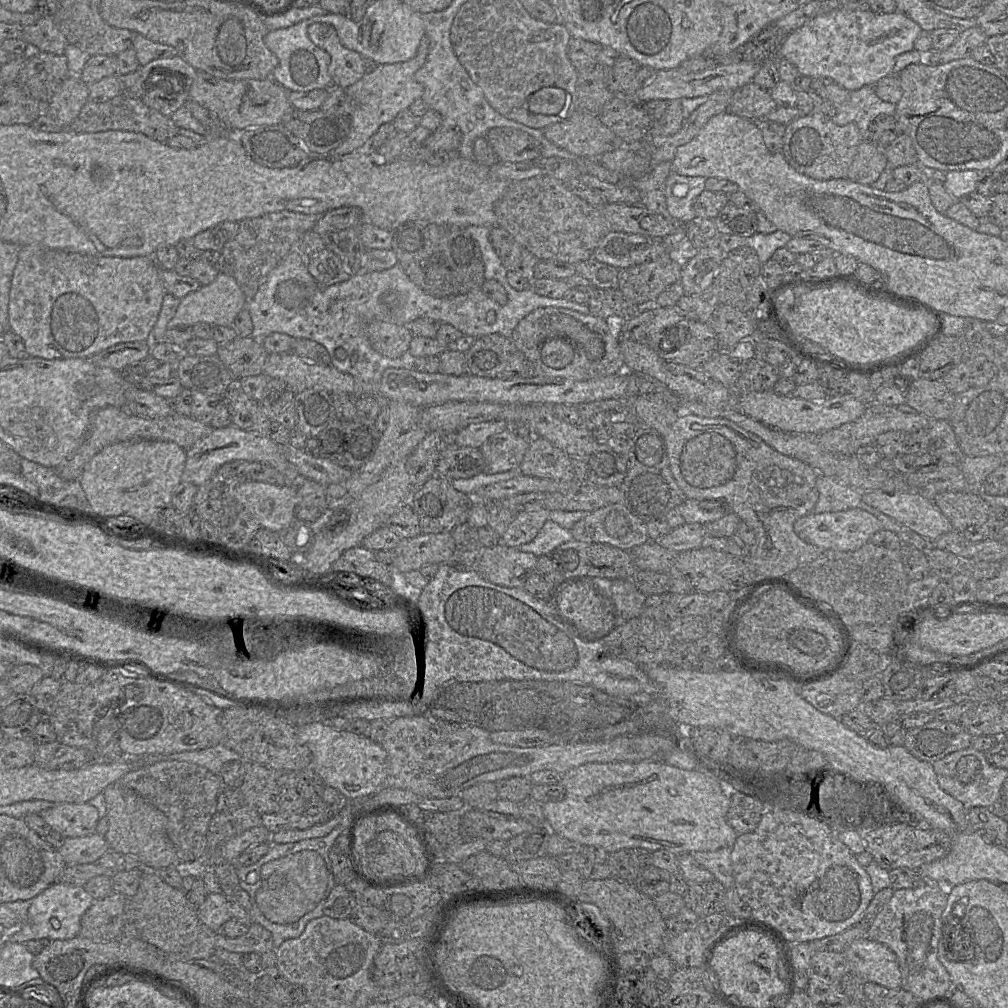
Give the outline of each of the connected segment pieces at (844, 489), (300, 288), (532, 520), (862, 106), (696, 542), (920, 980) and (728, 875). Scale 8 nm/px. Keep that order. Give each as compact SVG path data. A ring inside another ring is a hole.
M818 474L816 486L819 498L813 513L837 512L850 508L860 508L877 517L881 521L883 529L893 531L903 541L905 527L864 502L861 491L824 474Z
M485 226L467 227L468 235L479 243L485 266L485 279L494 279L500 282L507 292L508 301L505 305L500 305L495 300L489 298L482 289L472 290L466 294L451 298L431 296L420 289L407 276L399 262L387 270L360 273L351 276L351 278L344 282L323 287L319 285L309 273L308 260L301 253L299 242L298 246L291 250L279 264L270 271L265 282L259 287L256 295L250 299L246 305L246 309L249 311L253 322L252 337L261 340L272 333L283 333L294 339L302 338L313 340L327 349L331 357L331 364L339 371L348 373L363 381L379 382L383 372L389 368L414 369L416 357L407 351L401 357L391 359L375 351L368 337L368 326L374 321L409 326L416 319L427 317L435 319L442 324L450 324L464 335L472 336L476 339L490 334L501 334L507 338L511 338L517 324L538 308L560 307L574 310L585 315L590 314L587 304L576 303L566 300L565 298L554 299L540 296L530 287L523 291L514 289L507 280L507 269L503 259L497 255L490 242L490 230L490 227Z
M546 509L520 512L502 536L501 543L517 548L531 542L549 518L550 511Z
M873 85L850 92L845 103L837 107L837 113L831 120L838 126L854 123L859 129L862 142L869 141L868 128L874 118L894 114L895 105L881 100Z
M684 523L675 529L670 530L670 532L659 540L653 540L658 542L664 548L670 550L673 553L682 553L691 549L697 549L701 547L703 538L706 536L706 524L699 523Z
M923 879L916 888L894 890L868 929L868 938L885 944L895 953L902 976L901 988L911 992L919 1002L952 990L950 975L938 959L947 889Z
M733 846L723 847L715 851L697 851L692 854L694 859L708 869L725 888L735 888L732 870L731 853Z

